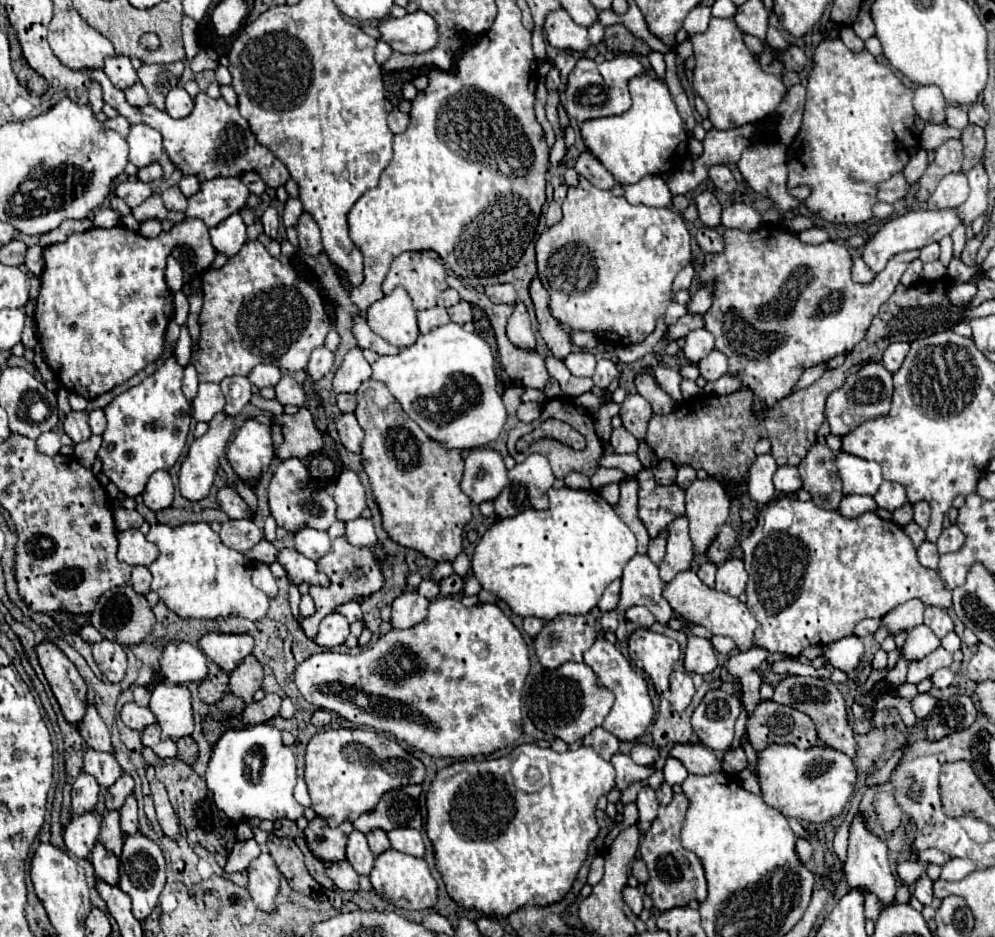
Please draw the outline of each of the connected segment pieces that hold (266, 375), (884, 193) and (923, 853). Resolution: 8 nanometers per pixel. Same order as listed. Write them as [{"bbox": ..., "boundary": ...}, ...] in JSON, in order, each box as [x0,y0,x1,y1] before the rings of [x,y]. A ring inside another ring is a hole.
[{"bbox":[247,364,281,388],"boundary":[[[259,364],[257,368],[251,370],[251,374],[247,376],[251,384],[255,384],[257,388],[265,388],[265,386],[275,386],[281,380],[281,370],[275,364]]]},{"bbox":[879,174,911,202],"boundary":[[[895,174],[891,180],[879,184],[879,200],[881,202],[897,202],[901,198],[905,198],[909,192],[911,192],[911,184],[907,184],[905,176],[903,174]]]},{"bbox":[909,846,949,866],"boundary":[[[911,846],[909,852],[913,852],[919,858],[919,862],[931,862],[931,864],[939,864],[941,866],[941,864],[945,864],[949,860],[947,854],[943,854],[939,850],[933,850],[933,848],[929,848],[929,850],[917,850],[917,848]]]}]

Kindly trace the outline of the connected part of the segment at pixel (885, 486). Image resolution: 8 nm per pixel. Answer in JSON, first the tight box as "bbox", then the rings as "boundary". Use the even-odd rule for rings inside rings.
{"bbox":[873,482,907,512],"boundary":[[[883,482],[881,488],[873,494],[873,500],[877,502],[879,508],[885,508],[889,512],[901,508],[907,502],[907,494],[905,488],[897,482]]]}

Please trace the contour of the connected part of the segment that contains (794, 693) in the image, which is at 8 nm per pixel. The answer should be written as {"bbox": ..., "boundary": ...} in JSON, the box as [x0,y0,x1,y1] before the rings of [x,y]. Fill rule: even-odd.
{"bbox":[773,676,856,760],"boundary":[[[787,676],[783,678],[777,686],[775,686],[775,694],[773,694],[773,702],[779,702],[779,704],[785,704],[785,706],[791,706],[791,708],[797,708],[801,712],[805,712],[807,716],[811,716],[811,720],[815,722],[817,726],[817,732],[819,732],[819,738],[835,748],[835,750],[841,750],[845,752],[847,756],[851,756],[851,759],[856,760],[856,741],[853,736],[853,730],[849,726],[849,710],[847,710],[847,704],[845,704],[845,698],[843,694],[837,690],[837,686],[831,682],[831,680],[823,680],[823,678],[811,678],[811,676]]]}

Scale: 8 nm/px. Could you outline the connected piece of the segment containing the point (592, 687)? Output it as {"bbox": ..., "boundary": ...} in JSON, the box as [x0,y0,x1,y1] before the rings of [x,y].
{"bbox":[527,662,613,744],"boundary":[[[565,662],[555,670],[547,670],[535,680],[531,698],[527,700],[529,718],[533,724],[555,738],[573,744],[601,726],[613,706],[613,692],[599,686],[597,674],[583,662]]]}

